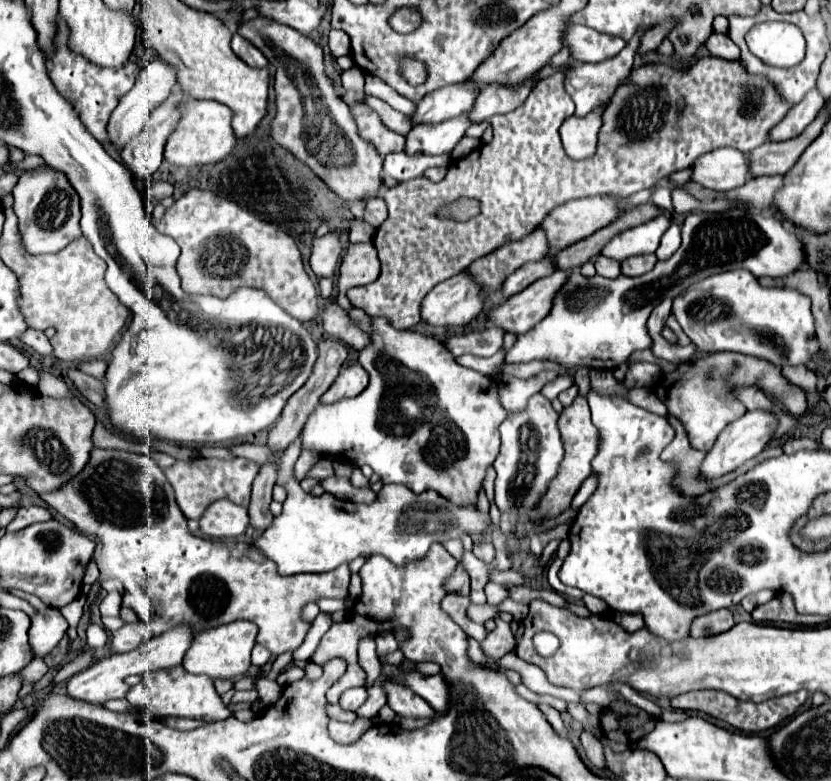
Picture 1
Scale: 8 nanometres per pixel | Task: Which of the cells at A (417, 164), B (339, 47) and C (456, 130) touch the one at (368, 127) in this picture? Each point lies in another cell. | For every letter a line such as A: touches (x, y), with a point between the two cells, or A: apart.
A: touches (393, 152)
B: apart
C: touches (404, 142)

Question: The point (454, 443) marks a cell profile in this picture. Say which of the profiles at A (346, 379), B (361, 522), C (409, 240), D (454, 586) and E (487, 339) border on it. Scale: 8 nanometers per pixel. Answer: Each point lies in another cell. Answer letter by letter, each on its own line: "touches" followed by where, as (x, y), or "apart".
A: touches (355, 395)
B: touches (430, 489)
C: touches (390, 323)
D: apart
E: touches (448, 349)

